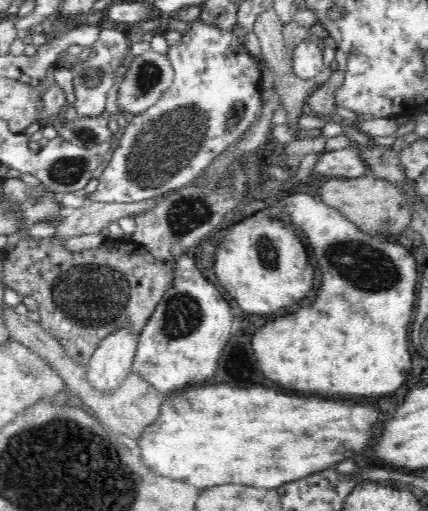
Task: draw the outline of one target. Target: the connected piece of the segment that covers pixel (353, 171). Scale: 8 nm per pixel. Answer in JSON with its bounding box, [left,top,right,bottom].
[313,147,372,178]

